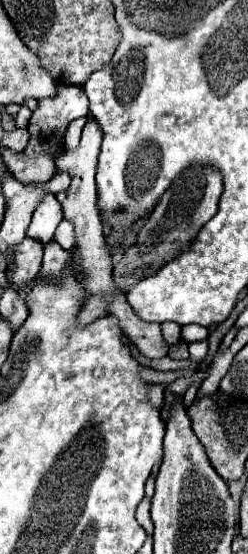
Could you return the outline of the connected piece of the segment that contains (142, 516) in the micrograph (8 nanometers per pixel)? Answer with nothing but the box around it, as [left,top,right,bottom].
[136,497,154,535]

